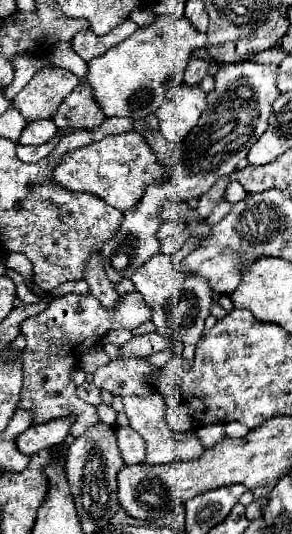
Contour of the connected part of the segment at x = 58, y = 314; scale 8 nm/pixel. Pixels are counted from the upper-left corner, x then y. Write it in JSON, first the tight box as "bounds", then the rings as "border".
{"bounds":[17,293,151,437],"border":[[[69,293],[63,297],[55,297],[45,311],[41,311],[39,315],[27,319],[21,323],[21,335],[25,337],[25,349],[21,351],[21,369],[23,369],[23,387],[21,387],[21,399],[17,403],[17,409],[25,409],[33,413],[33,425],[39,423],[47,423],[51,419],[59,419],[59,417],[75,417],[75,423],[71,425],[71,435],[73,437],[81,437],[89,427],[99,423],[99,415],[97,409],[85,401],[81,401],[77,397],[77,387],[72,381],[72,373],[78,367],[78,363],[83,351],[91,349],[93,345],[99,343],[99,339],[111,331],[111,329],[135,329],[141,323],[147,323],[151,319],[151,307],[143,301],[143,297],[139,297],[139,293],[131,293],[131,297],[121,297],[117,309],[113,311],[105,311],[99,301],[93,295],[77,295],[77,293]]]}

